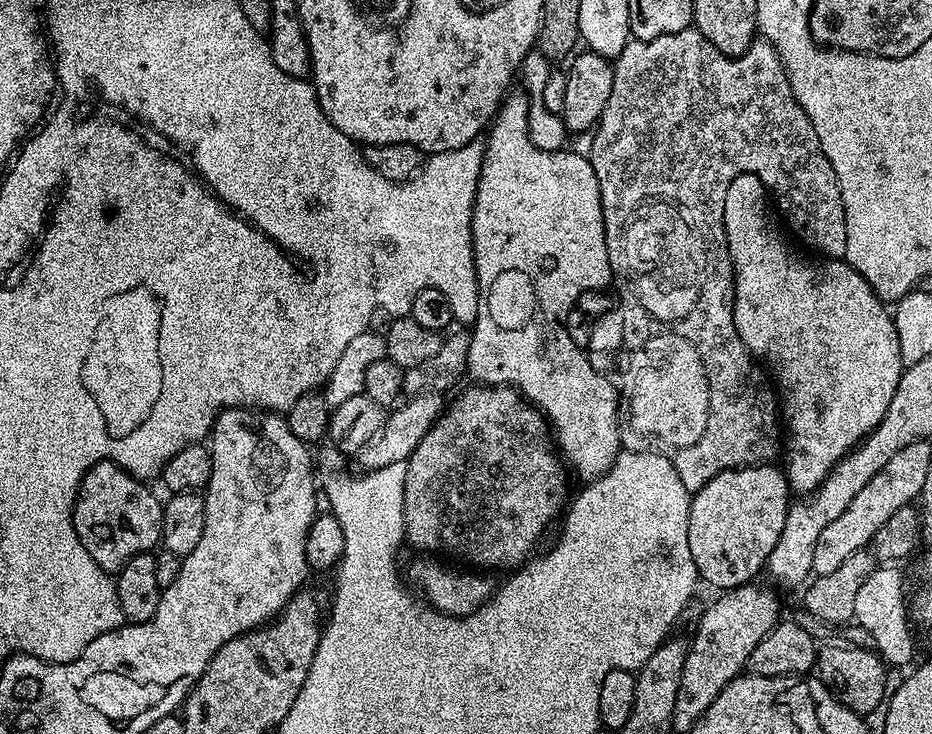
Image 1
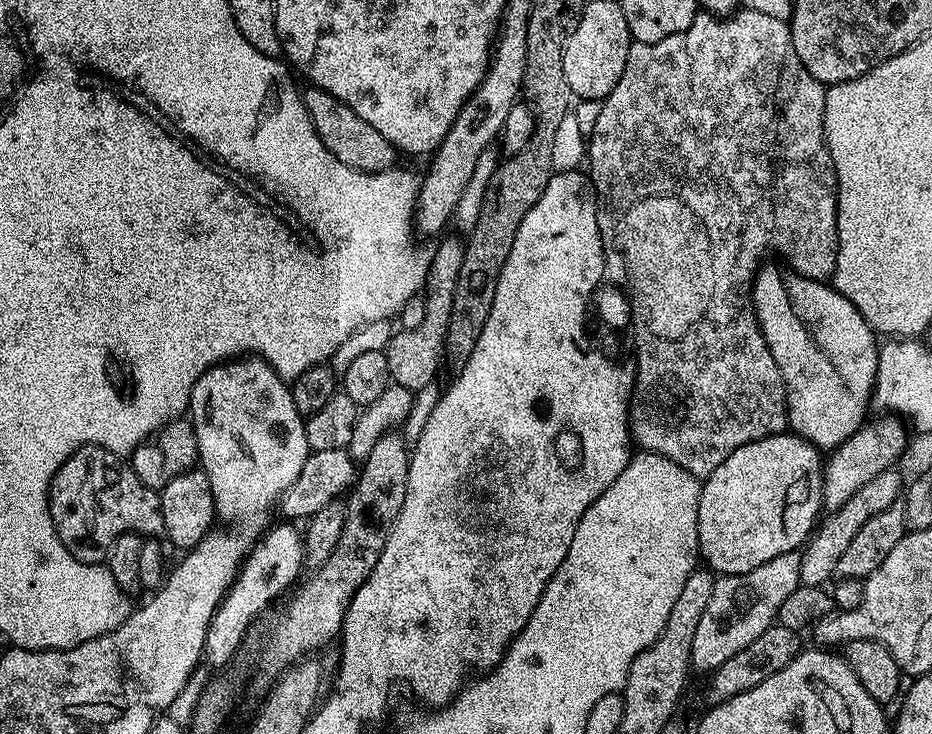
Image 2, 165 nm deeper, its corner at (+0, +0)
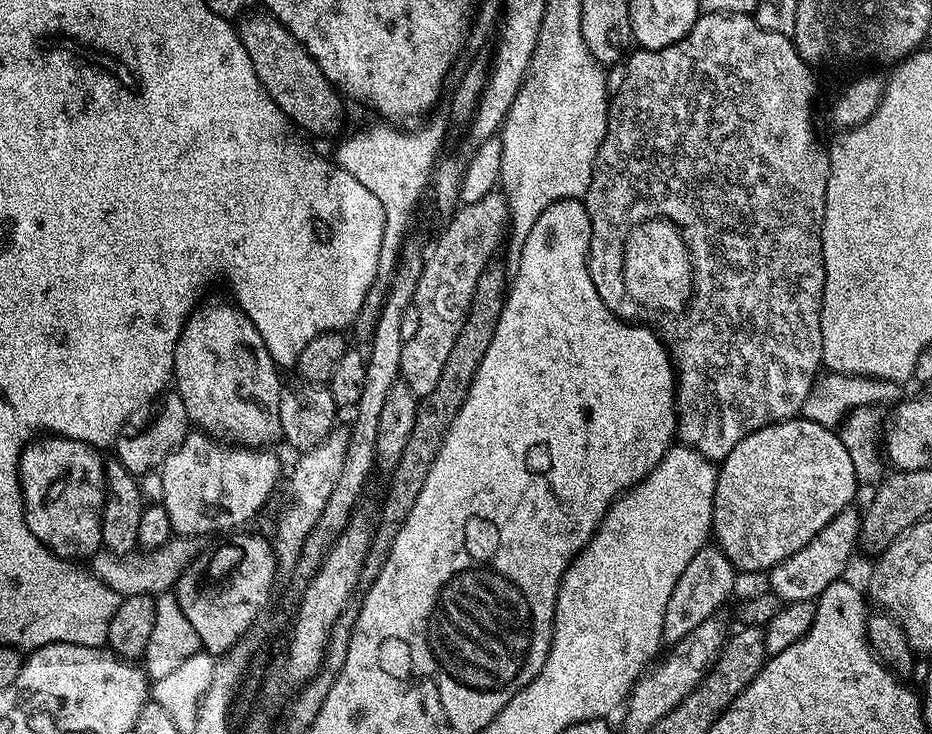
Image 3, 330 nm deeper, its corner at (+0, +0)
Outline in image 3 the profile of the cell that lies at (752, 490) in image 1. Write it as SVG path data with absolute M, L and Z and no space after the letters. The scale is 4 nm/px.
M803 418L783 420L780 424L767 424L754 434L746 434L734 450L719 465L714 490L712 536L715 547L721 548L730 562L741 573L767 573L778 562L790 558L830 518L853 503L858 481L850 454L833 429Z

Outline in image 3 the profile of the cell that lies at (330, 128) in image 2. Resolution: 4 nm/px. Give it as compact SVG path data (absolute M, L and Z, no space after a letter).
M270 14L256 15L245 15L239 21L238 31L246 54L250 54L250 62L254 62L258 82L262 82L266 94L274 98L276 105L297 129L305 128L316 136L334 135L344 120L345 101L341 93L332 87L326 74L318 70L316 59L304 49L298 38L294 38L294 34L290 34L290 30L286 30L286 26L282 26L282 22Z

